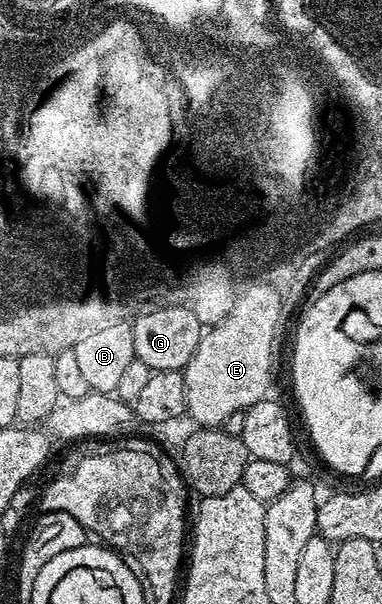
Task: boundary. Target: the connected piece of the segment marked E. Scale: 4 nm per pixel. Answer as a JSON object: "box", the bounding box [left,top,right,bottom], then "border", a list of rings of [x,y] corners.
{"box":[183,289,277,427],"border":[[[253,289],[245,297],[238,294],[229,314],[202,333],[199,348],[183,371],[185,409],[198,427],[220,427],[231,412],[246,411],[270,393],[275,358],[269,355],[269,343],[276,318],[277,295],[268,289]]]}

